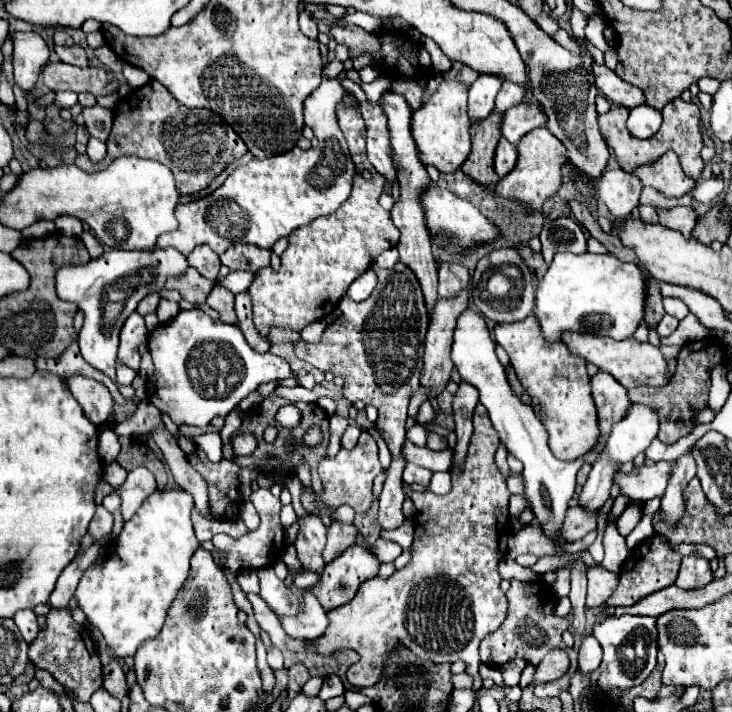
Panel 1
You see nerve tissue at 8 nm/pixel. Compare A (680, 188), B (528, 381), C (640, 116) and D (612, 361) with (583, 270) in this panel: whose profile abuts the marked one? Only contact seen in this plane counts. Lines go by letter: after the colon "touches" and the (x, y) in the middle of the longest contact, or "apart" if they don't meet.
A: apart
B: touches (540, 332)
C: apart
D: touches (594, 335)

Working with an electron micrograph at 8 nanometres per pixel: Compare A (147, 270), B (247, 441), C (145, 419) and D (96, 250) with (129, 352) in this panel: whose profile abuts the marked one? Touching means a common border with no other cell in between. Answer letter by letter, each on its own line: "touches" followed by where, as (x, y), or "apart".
A: touches (119, 334)
B: apart
C: apart
D: apart

